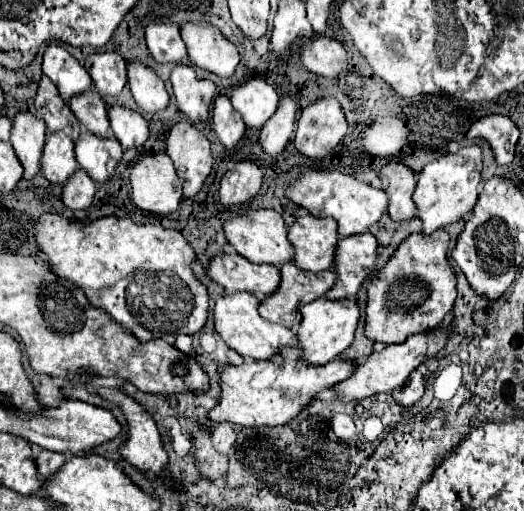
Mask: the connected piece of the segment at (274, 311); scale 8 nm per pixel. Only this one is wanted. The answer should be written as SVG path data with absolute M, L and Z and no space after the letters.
M292 262L280 268L282 272L282 288L268 296L264 304L260 304L260 316L268 322L276 322L292 328L296 320L286 320L288 314L298 314L300 306L310 304L322 298L336 282L334 270L324 272L304 272L302 268L294 268Z

